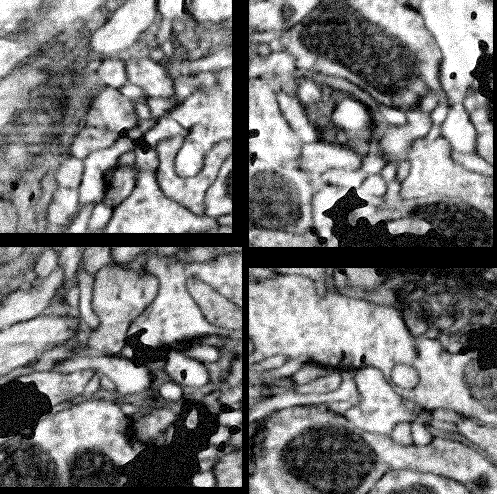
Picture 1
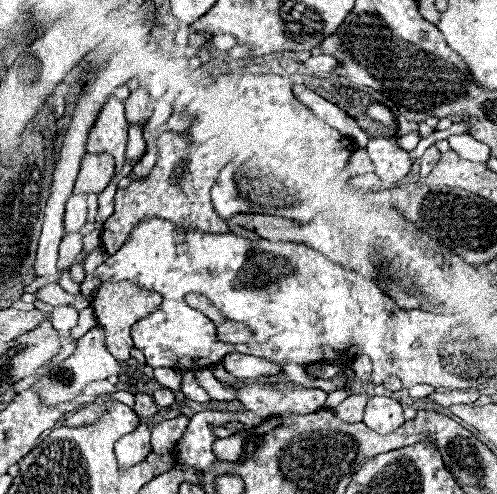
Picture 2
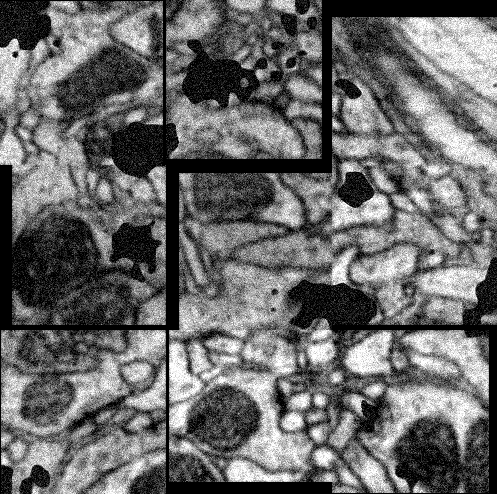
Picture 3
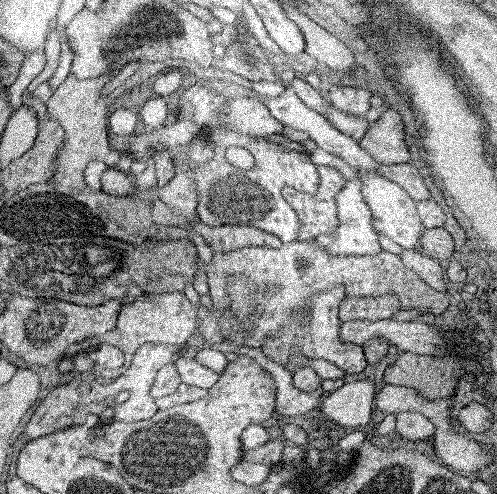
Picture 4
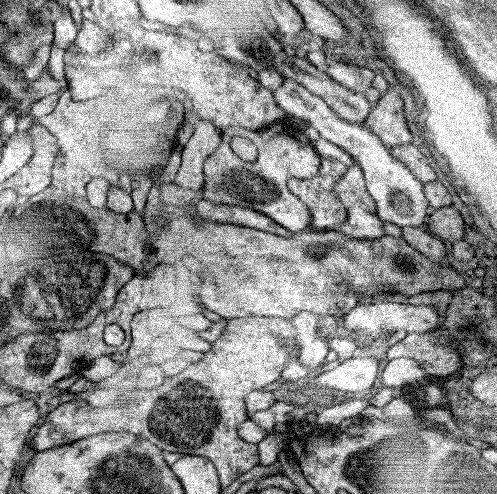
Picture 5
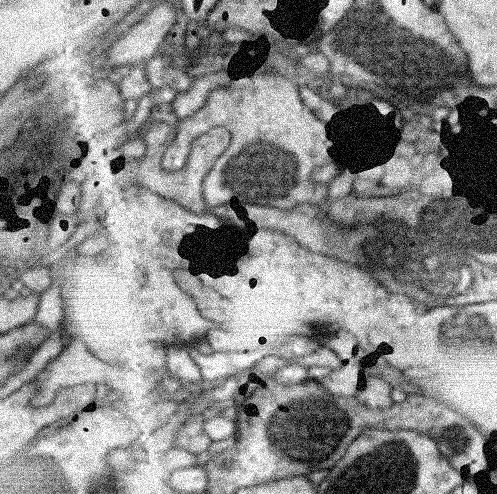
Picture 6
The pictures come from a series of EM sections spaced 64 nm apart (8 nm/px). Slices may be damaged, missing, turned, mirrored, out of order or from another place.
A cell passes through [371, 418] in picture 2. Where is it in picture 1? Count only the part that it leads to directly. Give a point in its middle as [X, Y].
[402, 435]

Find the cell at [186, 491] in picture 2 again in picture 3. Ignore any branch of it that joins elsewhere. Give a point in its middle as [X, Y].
[327, 459]

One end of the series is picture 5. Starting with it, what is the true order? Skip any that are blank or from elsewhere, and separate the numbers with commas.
5, 4, 3, 1, 6, 2

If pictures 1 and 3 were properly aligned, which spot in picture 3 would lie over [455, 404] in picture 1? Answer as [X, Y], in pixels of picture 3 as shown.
[88, 407]

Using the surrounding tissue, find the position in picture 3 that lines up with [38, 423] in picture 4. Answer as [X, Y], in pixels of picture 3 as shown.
[75, 480]

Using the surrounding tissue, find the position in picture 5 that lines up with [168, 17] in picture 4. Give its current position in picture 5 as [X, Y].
[159, 46]

